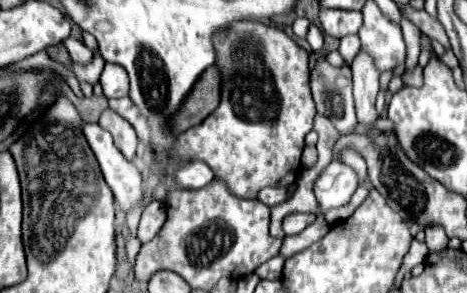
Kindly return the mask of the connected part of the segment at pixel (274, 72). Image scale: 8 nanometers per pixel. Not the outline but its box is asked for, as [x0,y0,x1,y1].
[173,21,315,199]

